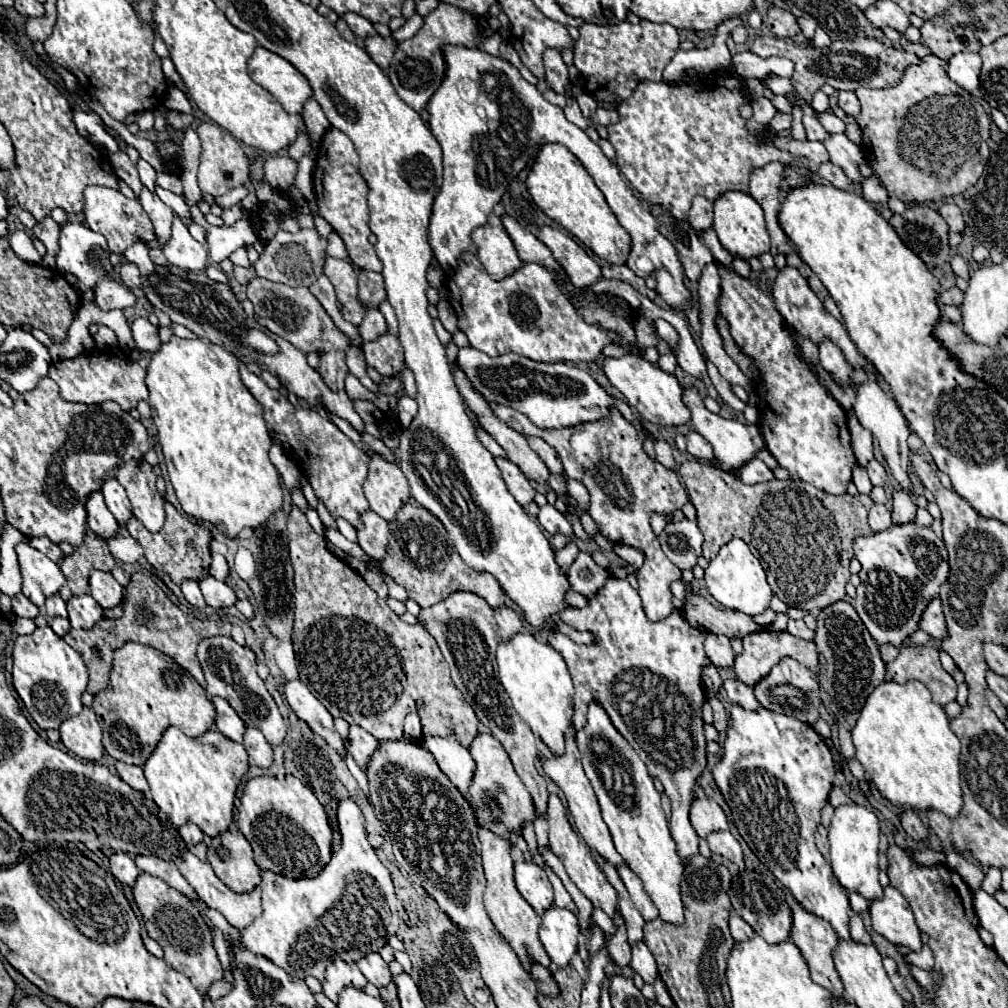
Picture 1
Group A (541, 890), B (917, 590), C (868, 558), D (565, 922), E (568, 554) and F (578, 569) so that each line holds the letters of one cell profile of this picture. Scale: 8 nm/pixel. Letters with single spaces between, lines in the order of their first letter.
A
B C
D
E
F

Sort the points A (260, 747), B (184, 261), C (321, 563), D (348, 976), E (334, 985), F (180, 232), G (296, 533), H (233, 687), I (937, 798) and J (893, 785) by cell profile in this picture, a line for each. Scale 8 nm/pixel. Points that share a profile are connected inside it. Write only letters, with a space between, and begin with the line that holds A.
A
B F
C G
D E
H
I J

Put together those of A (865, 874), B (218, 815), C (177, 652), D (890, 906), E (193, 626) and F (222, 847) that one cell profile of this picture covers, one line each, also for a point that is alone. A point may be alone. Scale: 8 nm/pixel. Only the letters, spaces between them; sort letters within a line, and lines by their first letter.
A
B
C E
D
F

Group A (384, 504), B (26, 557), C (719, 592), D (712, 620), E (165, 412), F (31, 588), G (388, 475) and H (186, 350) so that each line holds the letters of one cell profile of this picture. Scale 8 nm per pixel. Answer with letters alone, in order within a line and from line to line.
A G
B F
C
D
E H

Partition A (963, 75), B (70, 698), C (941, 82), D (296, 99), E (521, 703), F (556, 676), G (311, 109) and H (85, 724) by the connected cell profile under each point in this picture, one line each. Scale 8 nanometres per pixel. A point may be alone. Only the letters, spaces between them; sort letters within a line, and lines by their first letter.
A
B
C
D
E F
G
H

